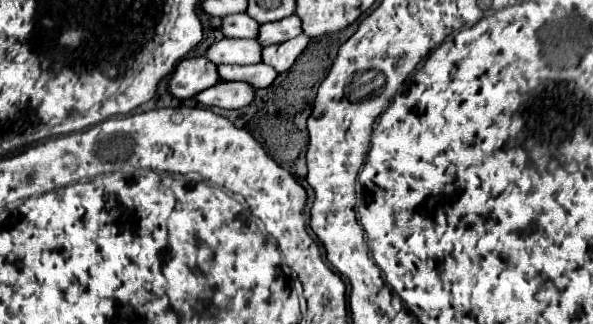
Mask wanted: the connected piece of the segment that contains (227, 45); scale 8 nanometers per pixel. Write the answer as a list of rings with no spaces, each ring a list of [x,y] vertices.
[[[222,39],[208,49],[208,59],[216,65],[252,65],[262,61],[262,45],[256,39]]]

